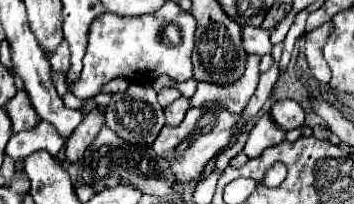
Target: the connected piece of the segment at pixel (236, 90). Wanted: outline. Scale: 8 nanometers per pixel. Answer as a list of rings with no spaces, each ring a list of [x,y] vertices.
[[[259,54],[245,56],[245,72],[239,80],[231,84],[213,84],[213,82],[199,82],[195,96],[191,98],[193,106],[203,106],[203,102],[219,102],[227,106],[227,110],[235,110],[239,114],[249,98],[253,96],[257,82],[259,82]]]

